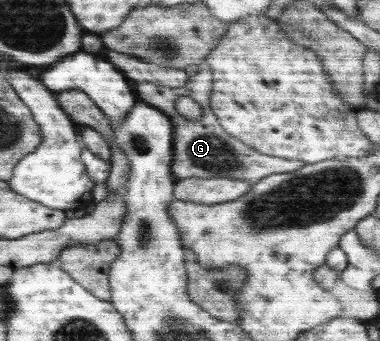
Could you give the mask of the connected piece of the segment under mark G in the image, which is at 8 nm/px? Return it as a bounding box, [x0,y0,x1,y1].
[132,65,305,182]

